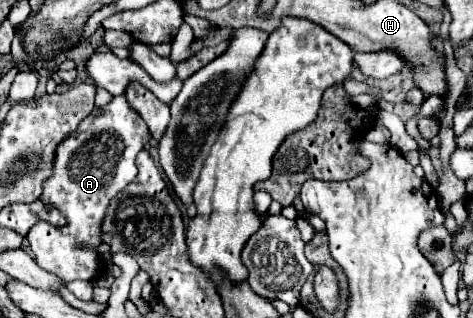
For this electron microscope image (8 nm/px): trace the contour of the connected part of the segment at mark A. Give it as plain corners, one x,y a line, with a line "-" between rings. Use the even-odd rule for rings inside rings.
120,95
114,97
102,111
96,109
92,115
88,115
78,125
78,131
74,131
74,135
70,135
70,139
58,147
58,155
54,159
54,175
46,181
42,201
60,209
68,217
68,225
59,228
38,223
26,235
30,249
44,271
58,275
66,283
74,279
92,281
94,277
102,275
96,251
96,247
102,243
102,215
106,213
112,197
134,181
138,173
134,159
148,141
150,131
146,123
136,111
130,109
126,97
-
80,243
86,247
80,249

